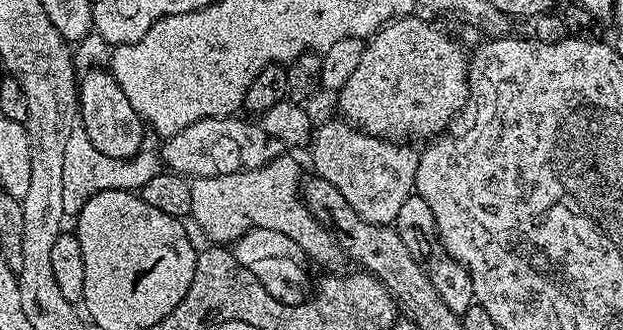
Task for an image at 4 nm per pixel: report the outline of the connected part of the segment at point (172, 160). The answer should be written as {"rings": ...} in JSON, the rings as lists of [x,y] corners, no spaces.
{"rings":[[[242,116],[214,117],[189,123],[185,131],[166,138],[162,142],[164,166],[170,172],[181,173],[188,179],[233,175],[246,169],[267,165],[273,159],[284,156],[285,147],[273,135],[263,130],[262,124],[242,121]]]}

